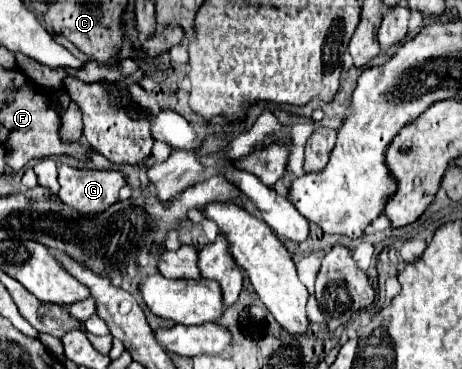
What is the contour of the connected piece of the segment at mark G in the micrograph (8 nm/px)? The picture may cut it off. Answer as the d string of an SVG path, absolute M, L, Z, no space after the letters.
M62 164L58 168L58 184L58 198L90 220L118 202L118 192L126 178L114 170L76 170Z

